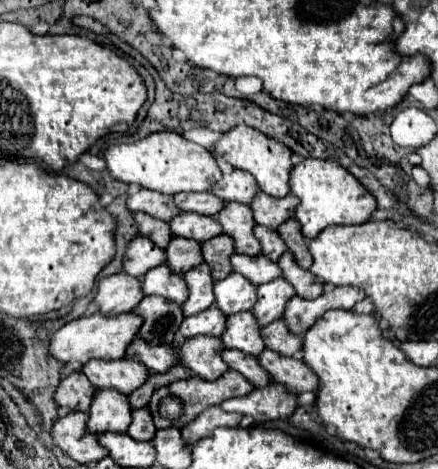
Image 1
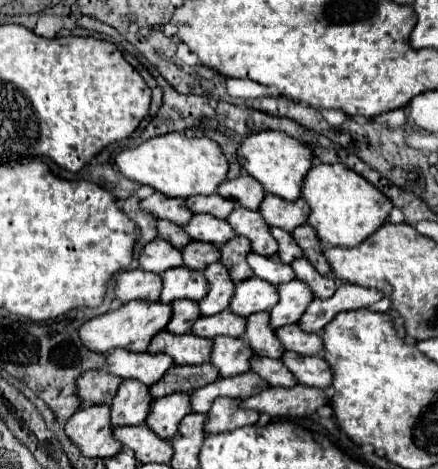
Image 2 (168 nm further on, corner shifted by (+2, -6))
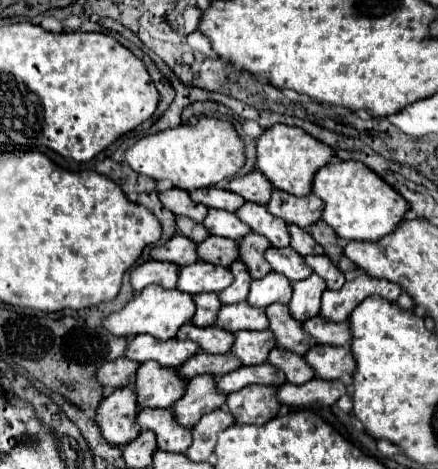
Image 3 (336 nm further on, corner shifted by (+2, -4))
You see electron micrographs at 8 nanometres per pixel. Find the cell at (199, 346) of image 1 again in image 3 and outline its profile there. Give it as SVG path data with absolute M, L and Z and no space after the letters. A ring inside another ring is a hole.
M268 329L266 331L238 331L238 333L234 333L234 343L232 343L230 353L234 357L238 357L242 361L242 365L260 365L268 359L268 353L272 349L274 349L274 339Z

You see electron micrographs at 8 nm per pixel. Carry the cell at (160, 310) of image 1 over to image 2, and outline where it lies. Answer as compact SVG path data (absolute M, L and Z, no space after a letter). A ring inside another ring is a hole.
M180 299L180 301L172 303L172 307L174 307L174 315L172 315L172 321L168 323L166 329L176 335L188 333L192 329L194 321L200 317L198 303L192 299Z

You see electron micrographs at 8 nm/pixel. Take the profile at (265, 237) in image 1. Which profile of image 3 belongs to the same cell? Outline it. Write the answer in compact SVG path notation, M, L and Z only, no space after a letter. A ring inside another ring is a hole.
M288 225L288 233L290 233L290 247L298 255L306 257L306 255L312 255L312 253L318 251L318 245L314 243L314 239L310 237L308 231L304 231L304 229L296 227L296 225Z

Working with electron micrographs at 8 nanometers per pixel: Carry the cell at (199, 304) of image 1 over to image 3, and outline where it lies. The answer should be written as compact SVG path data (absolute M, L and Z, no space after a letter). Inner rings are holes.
M234 261L228 269L230 269L230 273L234 275L234 281L232 281L232 285L228 285L226 289L222 289L222 291L218 293L222 305L244 301L244 299L248 297L248 287L250 287L250 281L252 281L252 277L250 277L248 269L244 267L244 263Z

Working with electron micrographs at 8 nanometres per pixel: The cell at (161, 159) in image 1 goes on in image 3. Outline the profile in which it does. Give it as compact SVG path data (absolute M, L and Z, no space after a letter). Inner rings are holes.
M202 117L198 125L180 125L136 141L126 151L126 163L150 179L168 179L174 187L184 191L198 187L212 187L230 179L244 165L244 145L228 121Z

